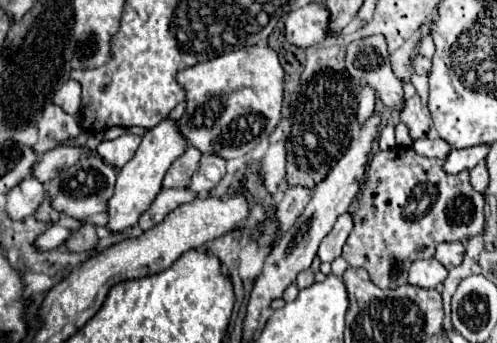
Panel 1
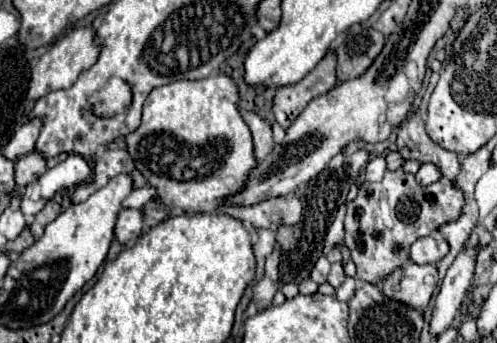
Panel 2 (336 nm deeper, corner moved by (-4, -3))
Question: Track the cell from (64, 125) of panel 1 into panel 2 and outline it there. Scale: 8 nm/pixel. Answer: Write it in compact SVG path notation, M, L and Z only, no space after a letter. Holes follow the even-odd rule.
M28 152L24 154L20 160L16 160L16 192L20 194L20 190L34 182L40 174L46 172L46 158L42 156L42 152Z

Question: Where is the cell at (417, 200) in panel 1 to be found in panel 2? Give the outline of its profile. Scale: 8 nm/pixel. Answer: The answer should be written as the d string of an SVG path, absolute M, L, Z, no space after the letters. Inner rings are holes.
M402 168L394 172L386 170L380 182L364 182L358 188L358 196L348 204L344 220L344 244L352 252L356 278L380 286L396 268L410 262L408 248L418 238L430 236L442 224L458 220L462 208L464 194L460 188L448 182L420 186L414 174L408 174Z

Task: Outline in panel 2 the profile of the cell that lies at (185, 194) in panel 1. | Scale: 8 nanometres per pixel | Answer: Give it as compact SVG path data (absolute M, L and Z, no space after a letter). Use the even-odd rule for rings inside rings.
M122 210L114 228L114 236L120 244L130 246L130 242L136 242L142 236L142 222L144 222L142 210Z

